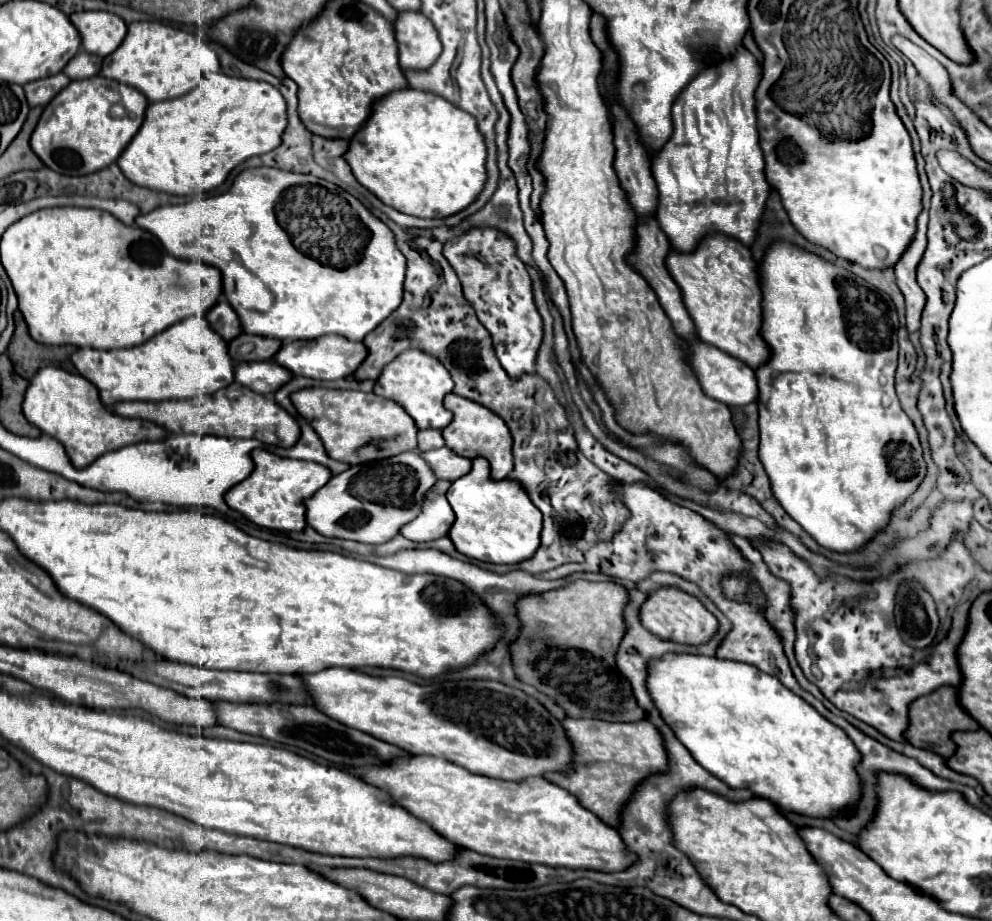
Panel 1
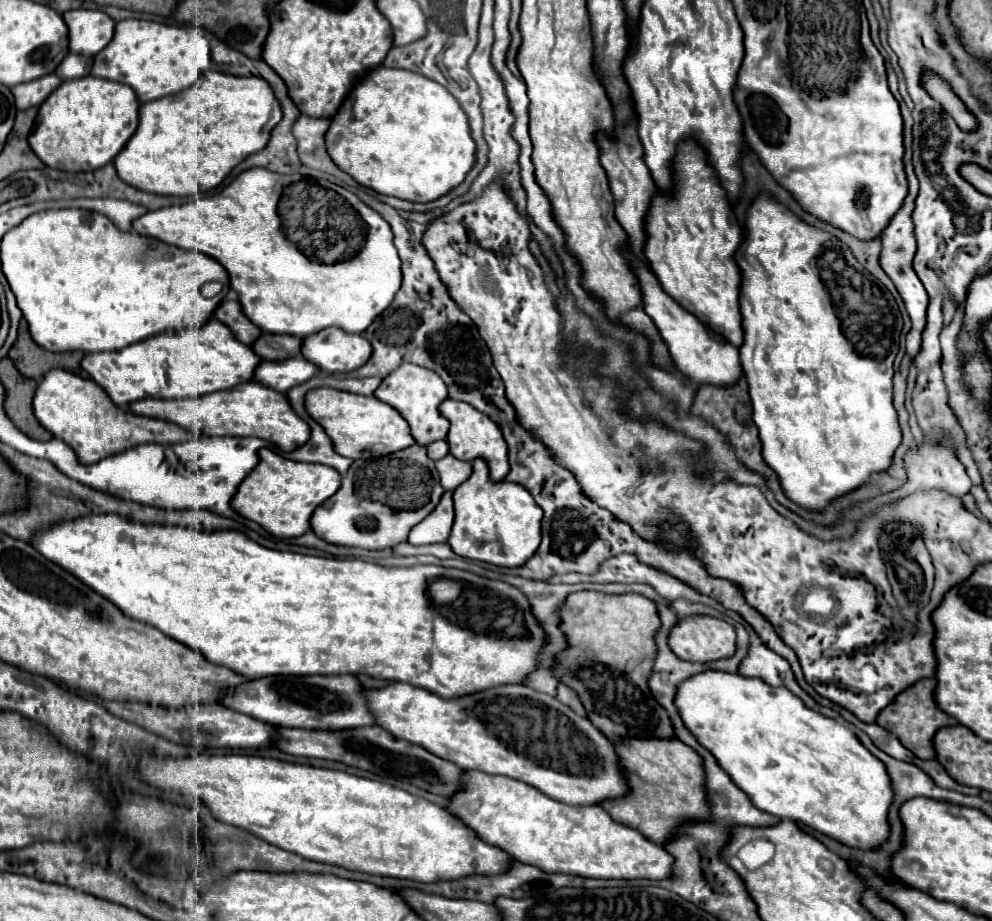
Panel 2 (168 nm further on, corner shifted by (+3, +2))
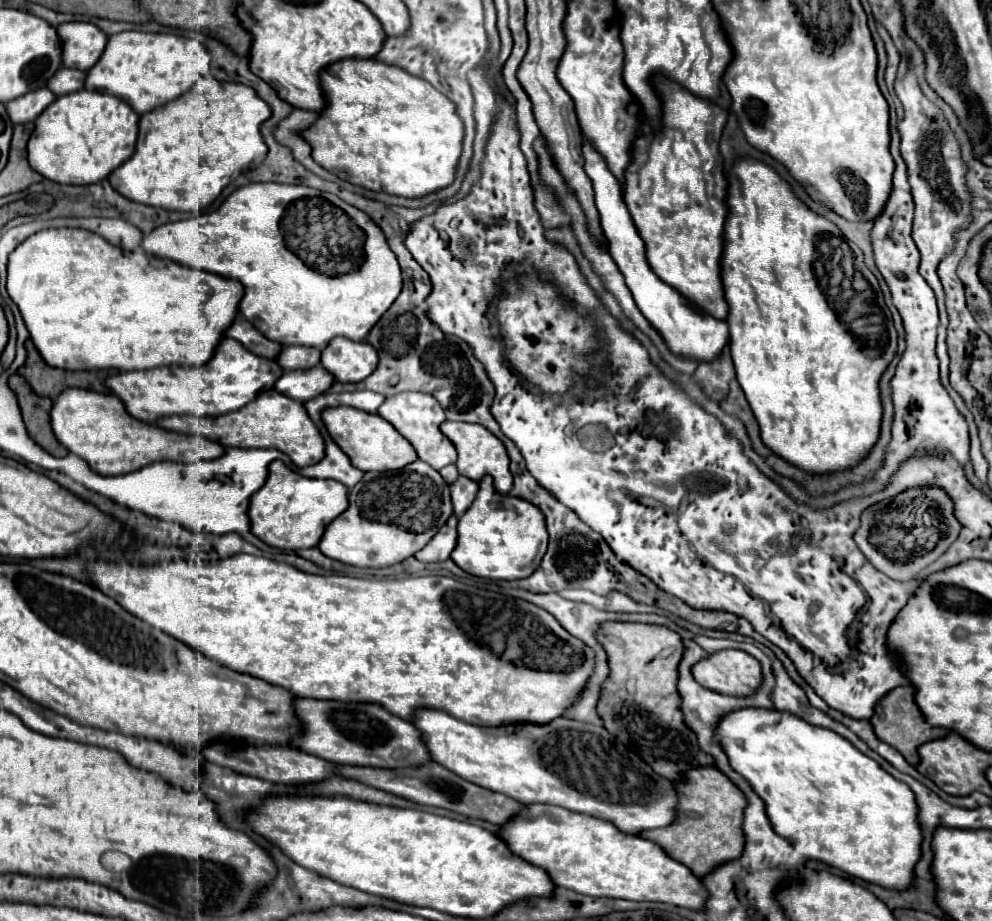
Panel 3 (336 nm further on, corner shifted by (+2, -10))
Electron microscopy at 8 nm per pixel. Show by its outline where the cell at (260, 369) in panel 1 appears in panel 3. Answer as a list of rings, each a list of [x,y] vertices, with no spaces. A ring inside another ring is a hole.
[[[318,365],[310,369],[298,369],[298,371],[286,371],[278,381],[276,381],[276,391],[282,395],[296,399],[300,403],[306,403],[308,399],[324,393],[330,385],[334,383],[334,377]]]

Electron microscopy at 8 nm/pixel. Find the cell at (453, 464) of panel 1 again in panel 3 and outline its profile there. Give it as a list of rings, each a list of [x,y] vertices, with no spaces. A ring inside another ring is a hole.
[[[460,475],[452,485],[450,485],[450,493],[452,493],[452,505],[454,505],[454,513],[456,517],[460,517],[474,501],[476,493],[478,493],[478,483],[470,481],[468,477]]]

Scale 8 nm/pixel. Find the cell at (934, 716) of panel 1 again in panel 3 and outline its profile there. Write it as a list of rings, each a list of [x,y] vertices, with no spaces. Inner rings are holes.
[[[904,685],[904,687],[896,687],[894,691],[890,691],[890,695],[886,695],[878,707],[876,713],[872,715],[870,723],[874,727],[874,733],[880,741],[888,743],[890,747],[894,747],[898,753],[902,753],[902,757],[910,763],[910,765],[918,765],[920,763],[920,755],[918,755],[918,747],[932,741],[932,739],[940,739],[944,735],[948,735],[948,729],[936,729],[930,727],[922,715],[922,711],[918,709],[916,701],[914,701],[916,689],[912,685]]]

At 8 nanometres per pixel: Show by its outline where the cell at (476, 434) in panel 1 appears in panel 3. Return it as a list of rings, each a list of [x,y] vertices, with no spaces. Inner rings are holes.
[[[444,421],[440,425],[440,431],[454,443],[456,451],[458,451],[458,473],[466,475],[468,479],[480,481],[484,475],[492,475],[494,477],[494,487],[498,489],[498,493],[506,495],[512,487],[512,473],[508,469],[508,455],[506,449],[502,445],[502,441],[498,441],[498,437],[494,437],[488,429],[484,429],[482,425],[474,425],[474,423],[456,423],[456,421]]]

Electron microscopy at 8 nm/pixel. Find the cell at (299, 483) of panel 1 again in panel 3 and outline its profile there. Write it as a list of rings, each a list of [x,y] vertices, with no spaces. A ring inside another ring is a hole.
[[[282,461],[270,463],[266,485],[250,497],[252,533],[266,545],[296,551],[316,547],[326,525],[348,509],[348,487],[334,479],[310,479],[288,469]]]

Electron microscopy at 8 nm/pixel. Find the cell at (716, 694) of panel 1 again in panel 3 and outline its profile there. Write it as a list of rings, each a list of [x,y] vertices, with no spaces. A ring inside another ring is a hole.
[[[742,707],[726,713],[714,725],[714,741],[724,749],[730,767],[762,797],[774,831],[788,839],[804,859],[820,859],[848,875],[888,889],[906,889],[912,883],[912,869],[920,859],[922,841],[914,793],[906,783],[894,779],[876,761],[854,749],[850,741],[834,731],[798,721],[786,711],[762,707]]]

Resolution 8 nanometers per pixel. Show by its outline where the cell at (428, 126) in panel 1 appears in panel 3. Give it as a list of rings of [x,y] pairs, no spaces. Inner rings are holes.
[[[376,59],[338,61],[328,65],[320,79],[322,89],[326,89],[328,105],[320,119],[302,133],[302,137],[312,145],[312,157],[318,165],[344,181],[348,177],[352,185],[406,199],[424,197],[454,183],[462,155],[464,125],[456,107],[428,81]]]

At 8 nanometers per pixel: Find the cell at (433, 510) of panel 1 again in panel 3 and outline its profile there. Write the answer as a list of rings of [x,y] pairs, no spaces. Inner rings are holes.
[[[452,515],[446,521],[446,525],[442,525],[442,529],[430,539],[430,543],[426,547],[422,547],[414,557],[424,563],[446,561],[456,547],[456,523],[458,523],[458,519]]]

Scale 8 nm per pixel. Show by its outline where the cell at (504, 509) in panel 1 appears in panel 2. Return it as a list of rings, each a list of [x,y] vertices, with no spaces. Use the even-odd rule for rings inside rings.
[[[483,459],[473,461],[473,475],[461,485],[461,489],[455,489],[453,501],[455,523],[449,545],[457,555],[499,567],[519,567],[537,551],[541,543],[543,509],[521,485],[491,481]]]

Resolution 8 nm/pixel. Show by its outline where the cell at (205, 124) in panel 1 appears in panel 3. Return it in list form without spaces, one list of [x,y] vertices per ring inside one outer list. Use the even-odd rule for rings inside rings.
[[[212,75],[200,77],[190,93],[140,117],[136,151],[110,173],[108,181],[136,203],[196,213],[206,209],[242,171],[264,161],[268,149],[260,127],[268,119],[270,107],[254,89],[220,83]]]

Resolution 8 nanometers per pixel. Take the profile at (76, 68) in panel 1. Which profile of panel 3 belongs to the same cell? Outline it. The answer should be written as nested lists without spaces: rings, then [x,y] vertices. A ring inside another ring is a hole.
[[[60,67],[58,73],[54,75],[54,79],[48,83],[48,87],[50,87],[50,91],[54,95],[66,95],[66,93],[74,93],[74,91],[82,89],[84,87],[84,79],[86,79],[84,71]]]

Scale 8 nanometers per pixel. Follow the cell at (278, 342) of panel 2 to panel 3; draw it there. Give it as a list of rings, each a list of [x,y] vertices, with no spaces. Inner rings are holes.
[[[284,347],[276,361],[280,367],[284,367],[284,371],[314,367],[320,363],[320,349],[316,349],[316,347]]]

